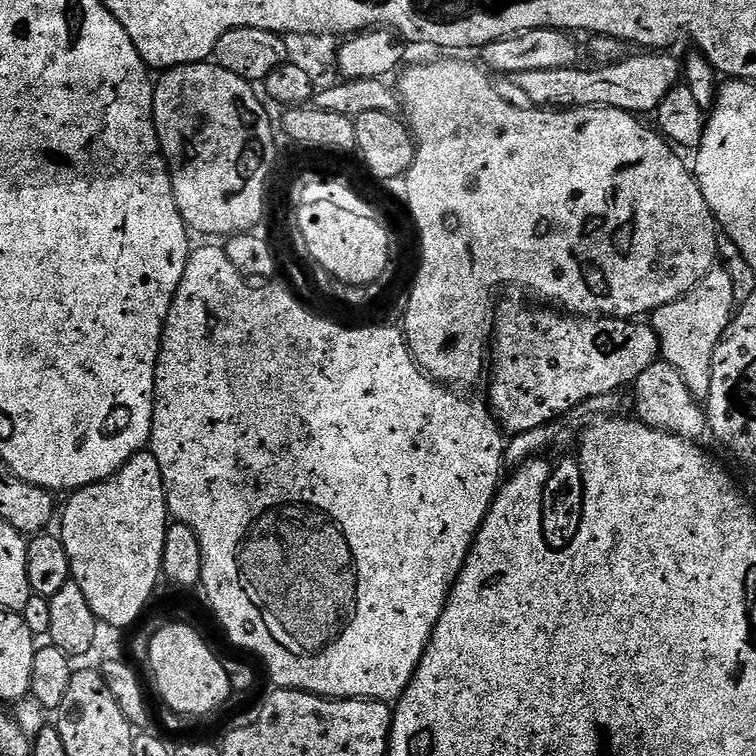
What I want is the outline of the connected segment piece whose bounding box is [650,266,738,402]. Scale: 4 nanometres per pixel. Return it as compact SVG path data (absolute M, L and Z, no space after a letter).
M717 266L682 298L651 313L652 329L660 335L661 357L670 366L674 366L678 374L682 374L682 382L690 386L690 394L694 394L701 402L707 401L710 394L714 350L722 334L728 329L737 307L736 284L723 266Z

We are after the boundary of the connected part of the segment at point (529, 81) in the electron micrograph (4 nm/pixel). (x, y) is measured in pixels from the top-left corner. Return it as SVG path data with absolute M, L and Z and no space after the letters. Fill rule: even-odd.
M648 50L643 54L636 54L640 56L628 56L625 60L617 59L615 62L608 62L605 68L580 68L581 66L573 66L571 68L559 68L558 70L534 70L533 72L523 72L518 74L514 78L514 84L518 91L524 95L523 103L525 105L542 108L545 110L567 110L570 108L617 108L623 112L630 112L633 114L642 114L640 112L648 112L648 114L655 113L656 109L659 108L662 98L666 98L666 94L670 94L670 90L674 90L681 83L682 80L682 64L679 59L677 61L672 57L673 53L668 50Z

